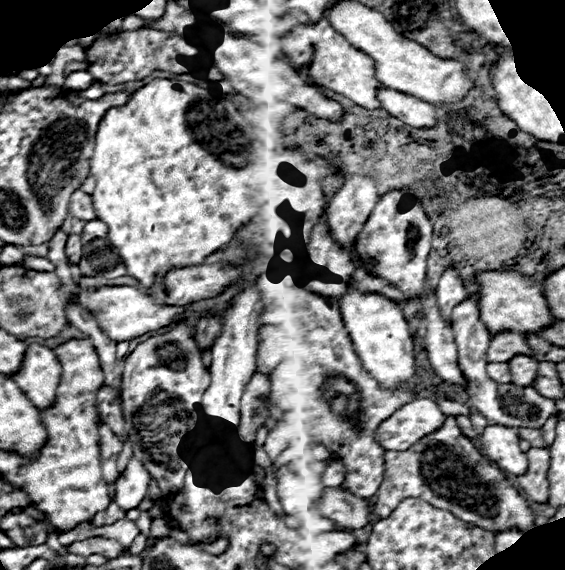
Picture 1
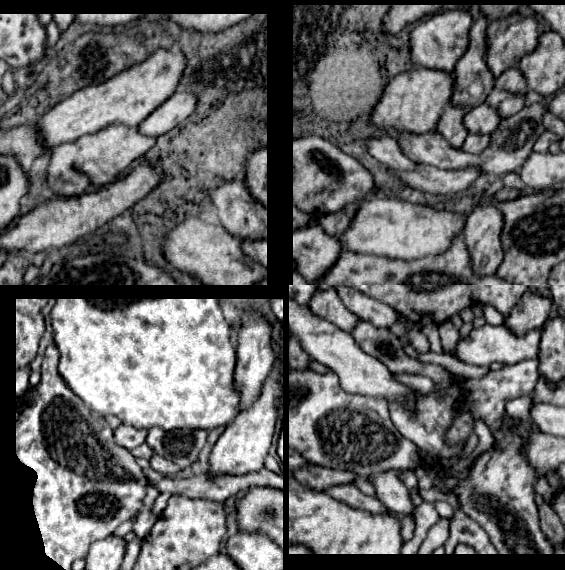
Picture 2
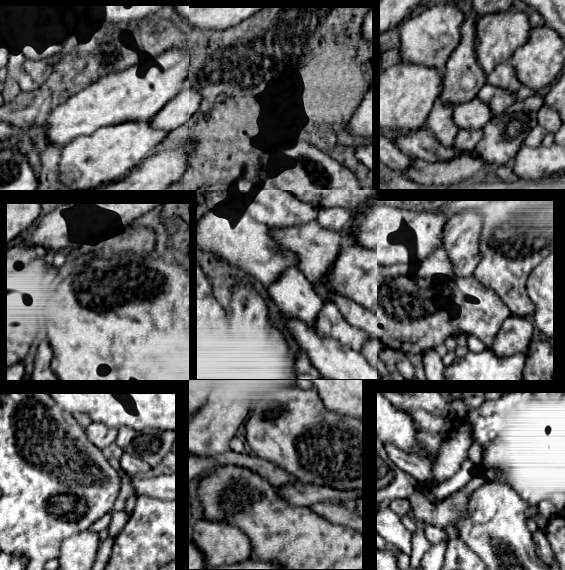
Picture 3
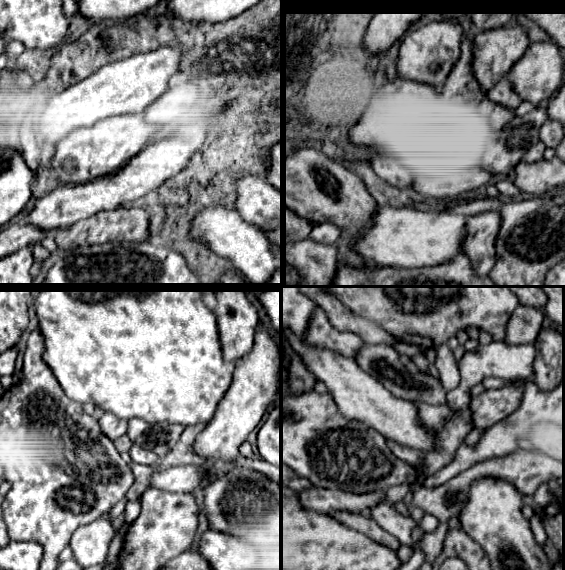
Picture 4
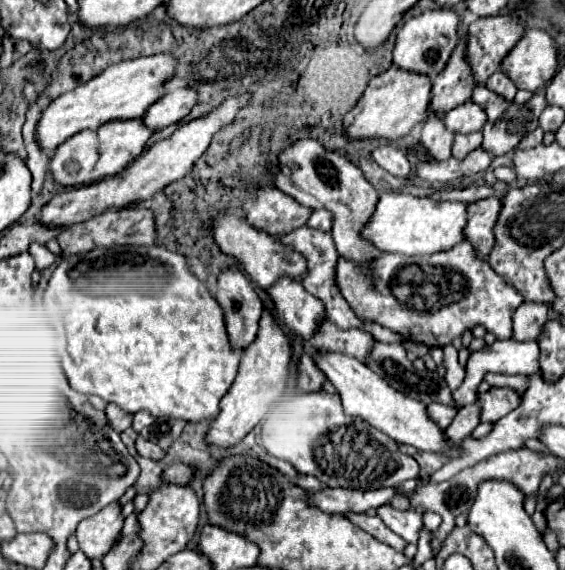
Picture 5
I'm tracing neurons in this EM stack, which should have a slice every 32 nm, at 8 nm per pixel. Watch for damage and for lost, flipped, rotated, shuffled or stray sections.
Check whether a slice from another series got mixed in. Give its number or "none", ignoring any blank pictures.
none

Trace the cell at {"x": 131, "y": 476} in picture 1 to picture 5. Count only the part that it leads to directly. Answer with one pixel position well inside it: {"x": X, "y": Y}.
{"x": 407, "y": 523}

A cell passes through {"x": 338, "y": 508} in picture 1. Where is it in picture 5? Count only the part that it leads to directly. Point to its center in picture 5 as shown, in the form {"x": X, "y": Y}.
{"x": 529, "y": 320}

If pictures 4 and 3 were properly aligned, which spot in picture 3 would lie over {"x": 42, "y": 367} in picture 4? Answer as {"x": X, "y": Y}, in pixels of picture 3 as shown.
{"x": 53, "y": 374}

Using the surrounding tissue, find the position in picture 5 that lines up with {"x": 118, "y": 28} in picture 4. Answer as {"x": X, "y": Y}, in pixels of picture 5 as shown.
{"x": 121, "y": 30}

